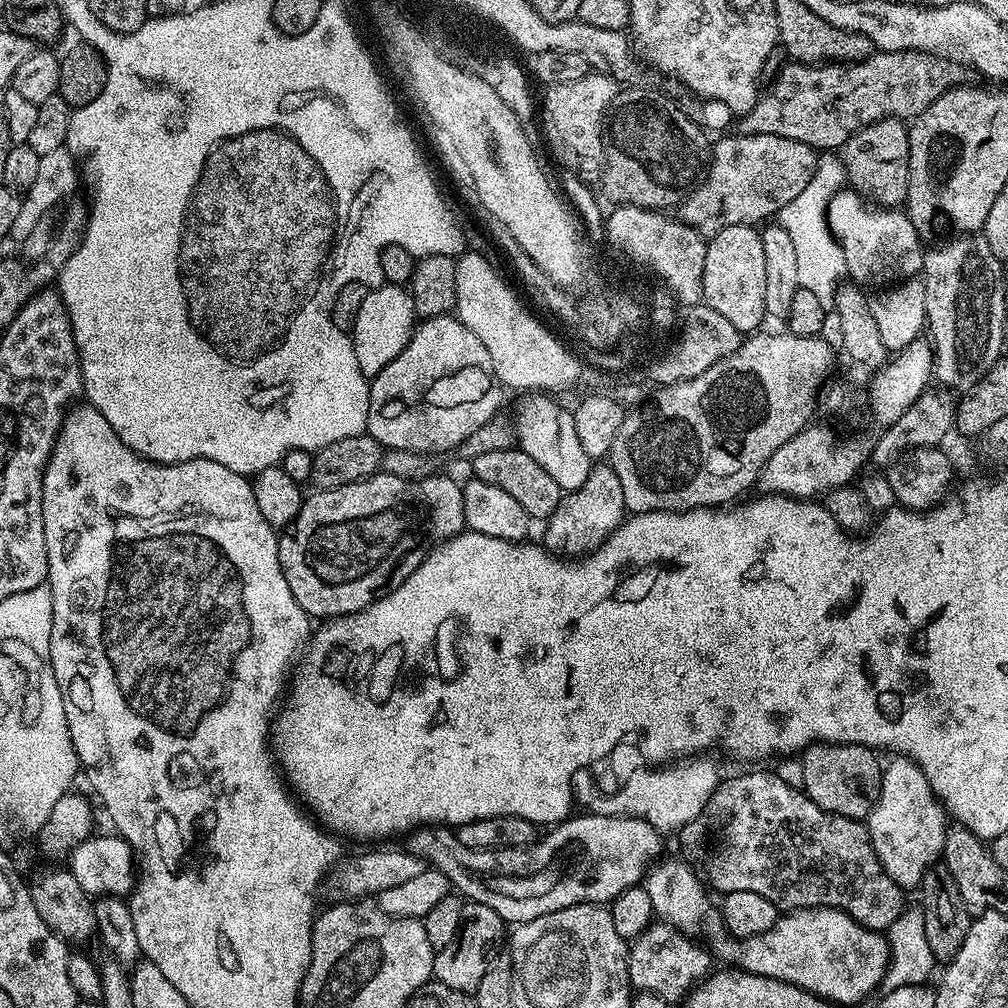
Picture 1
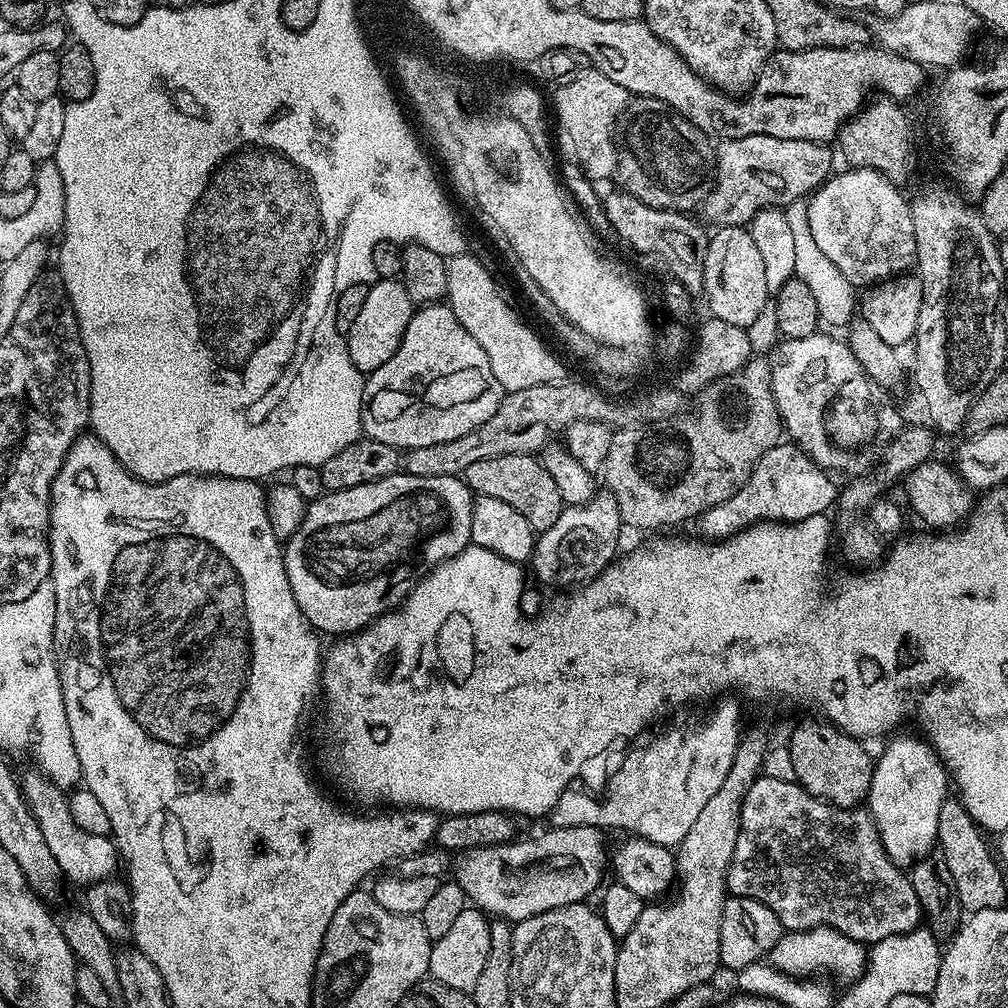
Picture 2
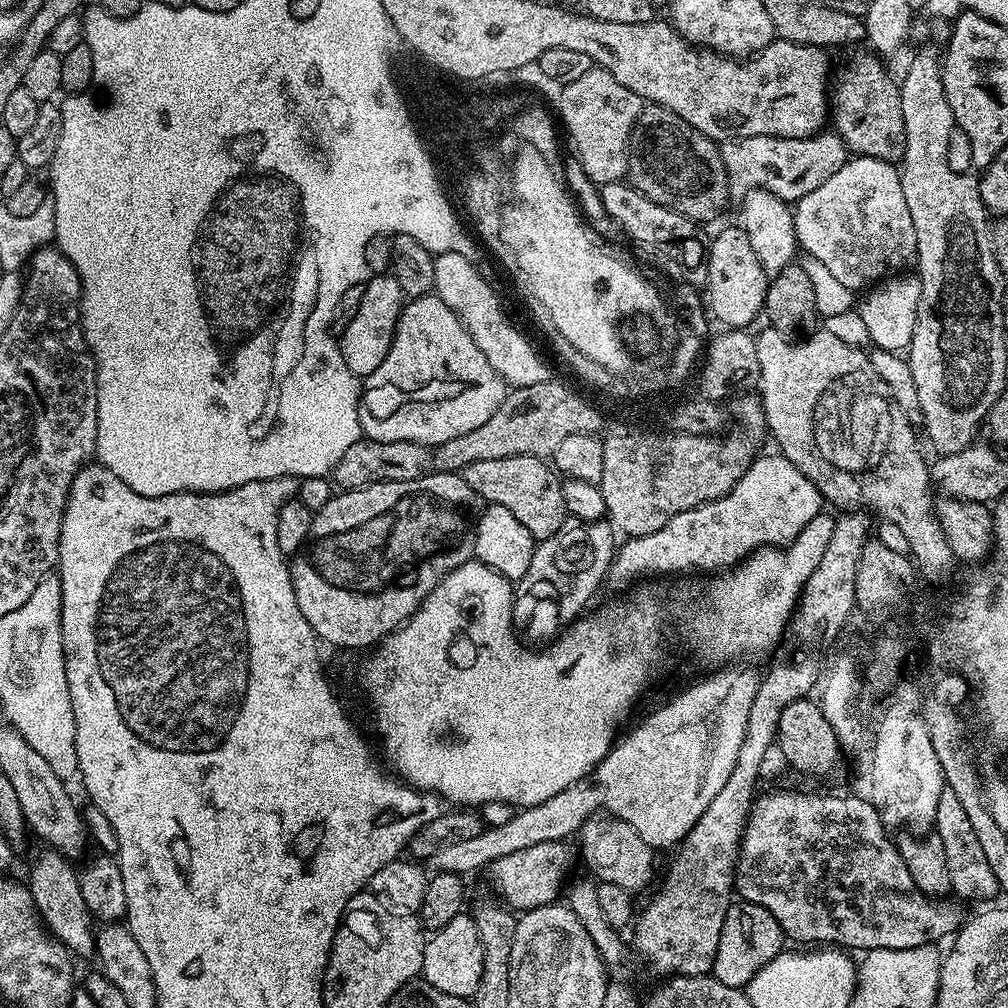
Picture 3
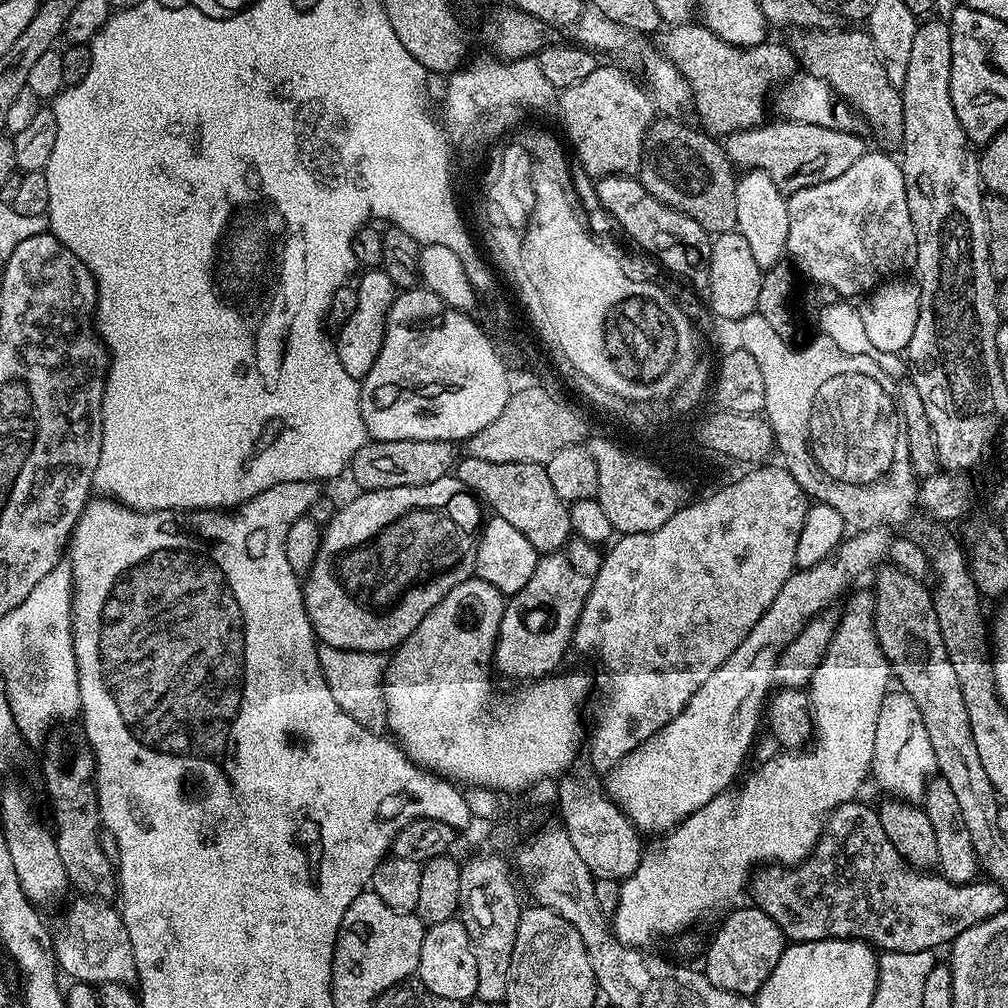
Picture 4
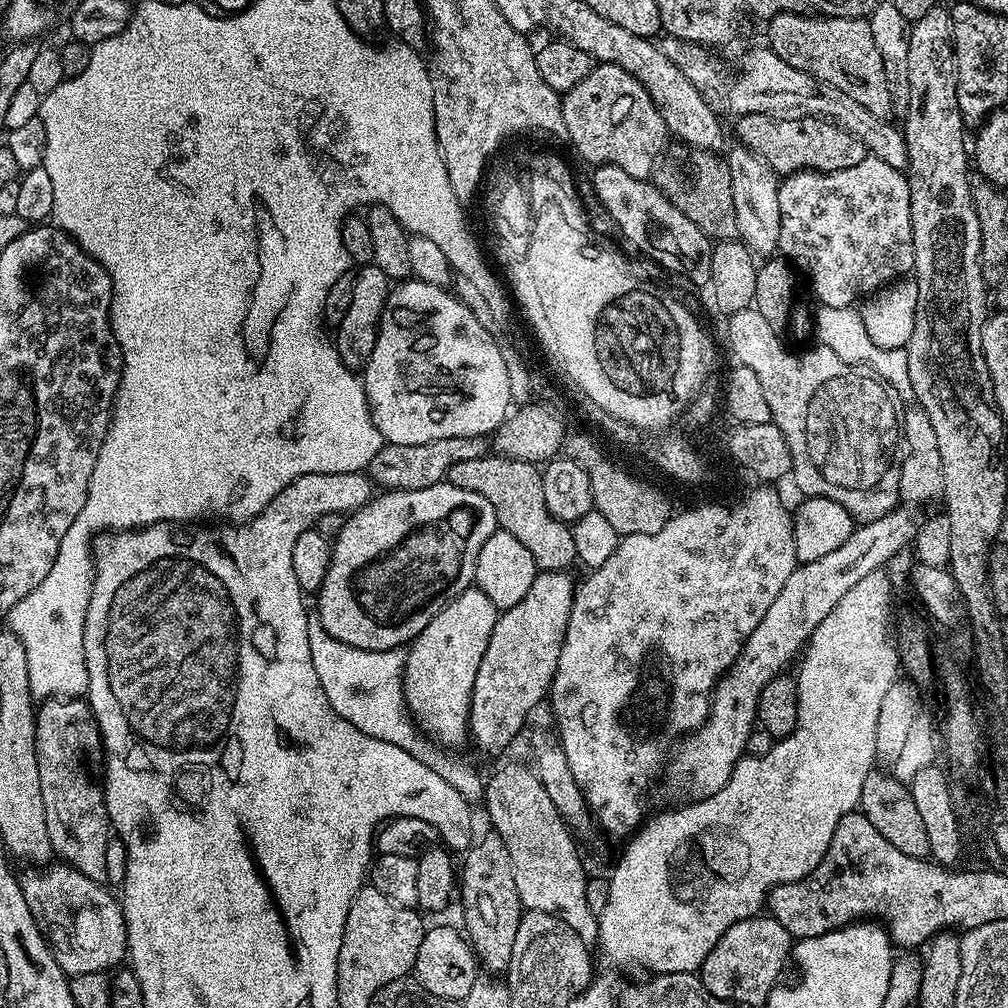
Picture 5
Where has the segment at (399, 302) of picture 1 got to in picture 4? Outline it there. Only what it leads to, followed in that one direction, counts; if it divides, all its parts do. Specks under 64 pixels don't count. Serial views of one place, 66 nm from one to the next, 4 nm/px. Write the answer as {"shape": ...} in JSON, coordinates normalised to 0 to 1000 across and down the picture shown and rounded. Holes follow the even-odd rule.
{"shape":[[[379,266],[364,267],[357,273],[359,273],[357,278],[355,276],[351,284],[355,292],[352,310],[334,328],[331,339],[336,358],[342,364],[343,371],[354,379],[361,375],[374,357],[382,331],[382,315],[395,293],[393,282]]]}

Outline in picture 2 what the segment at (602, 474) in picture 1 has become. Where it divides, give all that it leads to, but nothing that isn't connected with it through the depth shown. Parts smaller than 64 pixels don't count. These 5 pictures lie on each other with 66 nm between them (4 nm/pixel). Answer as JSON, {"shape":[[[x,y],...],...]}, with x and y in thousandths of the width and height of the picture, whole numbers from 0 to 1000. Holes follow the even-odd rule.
{"shape":[[[595,486],[579,500],[561,502],[558,510],[554,510],[554,518],[550,518],[546,526],[532,532],[532,543],[528,546],[526,557],[529,569],[538,578],[553,579],[559,585],[588,575],[601,561],[611,555],[615,524],[615,507],[607,488]]]}

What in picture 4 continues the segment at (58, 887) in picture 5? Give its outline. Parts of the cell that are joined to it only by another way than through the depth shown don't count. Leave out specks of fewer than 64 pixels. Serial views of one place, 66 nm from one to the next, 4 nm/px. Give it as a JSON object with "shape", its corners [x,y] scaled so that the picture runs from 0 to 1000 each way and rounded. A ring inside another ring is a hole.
{"shape":[[[80,888],[75,892],[79,893],[73,894],[68,899],[67,910],[64,911],[63,918],[60,921],[60,929],[56,929],[53,933],[50,933],[59,963],[63,967],[64,964],[65,967],[71,968],[67,970],[80,976],[95,978],[104,972],[131,976],[136,971],[133,942],[129,938],[129,927],[125,927],[123,912],[120,911],[118,904],[106,893],[96,893],[84,888]]]}

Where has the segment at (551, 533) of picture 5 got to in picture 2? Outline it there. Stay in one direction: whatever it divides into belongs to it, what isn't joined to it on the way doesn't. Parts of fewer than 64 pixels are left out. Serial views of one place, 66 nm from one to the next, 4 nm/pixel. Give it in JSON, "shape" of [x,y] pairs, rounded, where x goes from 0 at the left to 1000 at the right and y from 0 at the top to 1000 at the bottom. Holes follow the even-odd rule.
{"shape":[[[498,450],[498,454],[477,454],[475,458],[462,462],[458,475],[472,492],[495,494],[510,502],[510,506],[514,506],[514,510],[526,518],[532,530],[546,526],[562,502],[558,490],[554,490],[550,474],[546,474],[546,466],[542,466],[531,451]]]}

